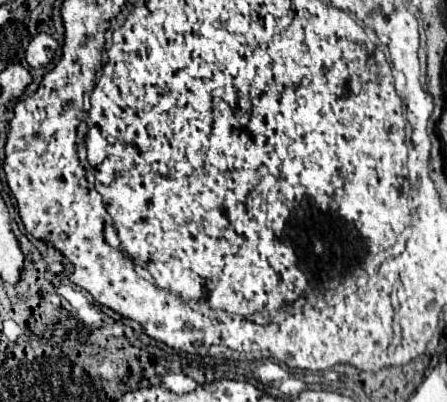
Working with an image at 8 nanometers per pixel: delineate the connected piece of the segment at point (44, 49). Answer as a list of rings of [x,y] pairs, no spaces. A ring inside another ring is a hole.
[[[39,34],[29,42],[29,48],[25,52],[25,58],[31,68],[43,68],[47,66],[57,50],[57,40],[53,40],[49,34]]]

